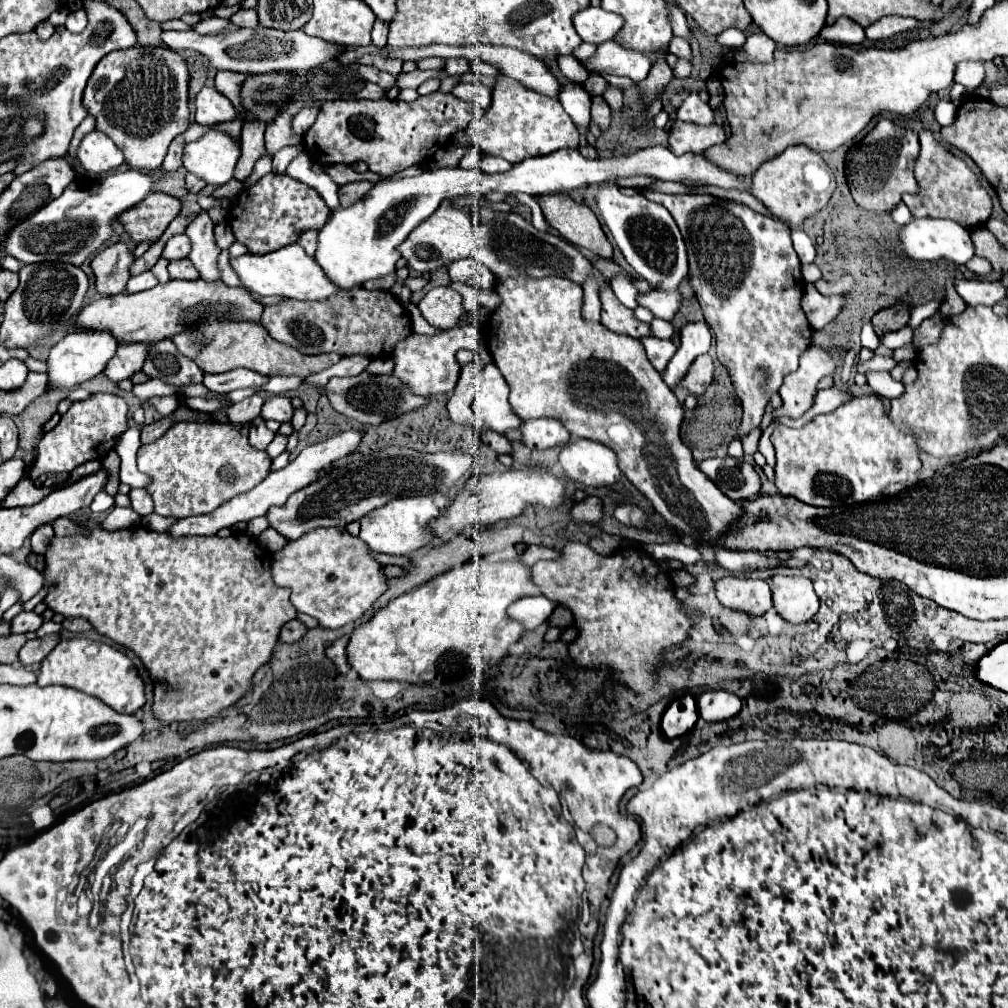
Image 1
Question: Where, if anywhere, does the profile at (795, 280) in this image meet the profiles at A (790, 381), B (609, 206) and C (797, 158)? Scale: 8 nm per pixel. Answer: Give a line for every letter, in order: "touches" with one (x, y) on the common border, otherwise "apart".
A: touches (794, 370)
B: touches (677, 226)
C: touches (782, 221)

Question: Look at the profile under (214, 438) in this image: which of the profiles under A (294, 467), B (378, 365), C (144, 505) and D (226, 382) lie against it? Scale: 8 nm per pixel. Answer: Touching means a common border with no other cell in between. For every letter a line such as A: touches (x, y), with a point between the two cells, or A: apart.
A: touches (225, 501)
B: apart
C: touches (151, 498)
D: apart

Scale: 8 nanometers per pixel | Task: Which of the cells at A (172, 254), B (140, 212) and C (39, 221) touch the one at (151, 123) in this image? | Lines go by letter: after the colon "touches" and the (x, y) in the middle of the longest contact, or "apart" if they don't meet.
A: apart
B: apart
C: touches (140, 170)

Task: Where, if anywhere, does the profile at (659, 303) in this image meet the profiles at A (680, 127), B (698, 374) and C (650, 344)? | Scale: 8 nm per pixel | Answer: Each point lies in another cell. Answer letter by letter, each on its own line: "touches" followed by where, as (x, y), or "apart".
A: apart
B: apart
C: apart

